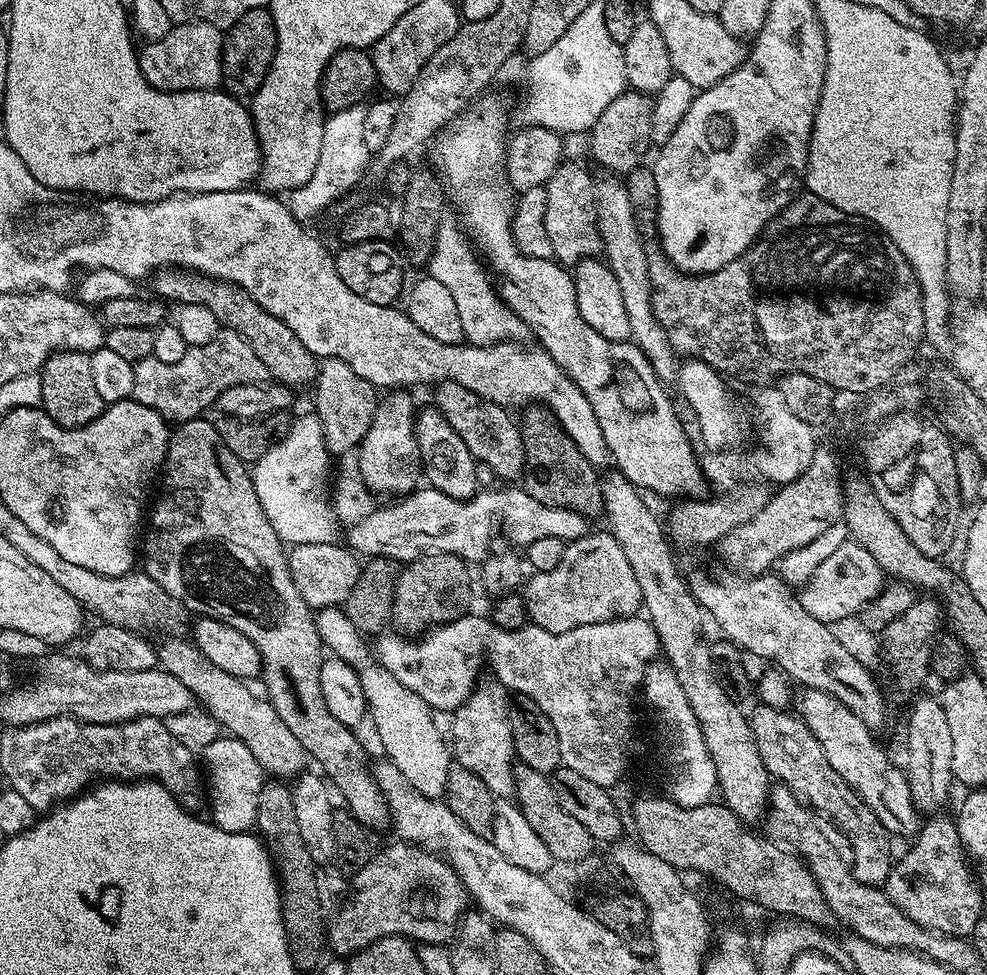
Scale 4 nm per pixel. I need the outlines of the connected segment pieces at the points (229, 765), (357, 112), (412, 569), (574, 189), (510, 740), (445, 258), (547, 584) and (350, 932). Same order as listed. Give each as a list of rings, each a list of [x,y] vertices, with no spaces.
[[[224,734],[206,746],[202,754],[202,772],[206,777],[206,804],[212,807],[211,823],[227,832],[249,831],[255,825],[258,796],[266,781],[265,770],[258,766],[258,758],[250,754],[243,742]]]
[[[363,105],[348,107],[346,110],[331,113],[324,121],[321,157],[310,181],[293,189],[288,196],[288,205],[296,220],[308,222],[311,216],[328,207],[334,198],[346,193],[363,174],[372,153],[365,144],[363,123],[366,110]]]
[[[450,554],[420,556],[417,560],[405,563],[394,590],[391,627],[397,633],[412,638],[453,624],[458,617],[465,615],[469,611],[468,603],[472,600],[472,576],[468,568],[469,565],[460,557]]]
[[[561,163],[546,185],[546,234],[552,243],[552,256],[565,266],[575,266],[584,257],[601,251],[596,223],[596,180],[580,164]]]
[[[487,678],[475,685],[468,699],[461,708],[451,713],[452,738],[450,748],[455,759],[466,770],[474,770],[486,786],[501,797],[508,798],[513,795],[516,787],[516,751],[514,738],[510,734],[510,718],[508,717],[508,701],[510,693],[499,680]]]
[[[441,223],[436,229],[432,254],[426,263],[427,275],[442,282],[442,286],[450,290],[450,298],[454,298],[454,306],[458,306],[458,315],[462,318],[464,340],[477,348],[486,348],[490,344],[527,341],[530,336],[527,326],[501,300],[494,284],[492,288],[493,277],[489,269],[482,263],[469,237],[464,236],[460,236],[459,230],[454,225]]]
[[[607,530],[595,532],[571,541],[565,547],[562,562],[558,562],[554,570],[532,572],[525,579],[522,595],[528,618],[542,630],[550,630],[554,634],[566,634],[566,630],[607,620],[622,620],[626,616],[635,616],[641,611],[644,603],[642,590],[638,590],[638,578],[634,578],[634,570],[626,562],[626,554],[622,554],[622,546],[618,546],[611,532]]]
[[[395,843],[386,845],[381,852],[380,849],[373,851],[366,866],[362,866],[362,870],[358,870],[355,876],[351,877],[352,893],[349,894],[348,901],[333,916],[331,913],[326,924],[326,944],[329,949],[332,947],[337,952],[335,954],[337,957],[353,956],[384,936],[401,935],[405,938],[420,936],[419,941],[423,944],[441,946],[447,945],[455,937],[460,917],[466,911],[464,903],[469,903],[470,900],[468,891],[458,878],[458,874],[443,856],[427,852],[417,844]]]

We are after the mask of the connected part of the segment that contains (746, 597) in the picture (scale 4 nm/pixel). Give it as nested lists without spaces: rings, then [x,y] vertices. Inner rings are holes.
[[[704,572],[687,573],[686,579],[692,596],[698,601],[701,609],[709,617],[716,619],[716,624],[745,653],[753,652],[764,660],[773,660],[775,667],[783,672],[785,677],[794,679],[804,688],[816,688],[827,696],[832,696],[854,713],[861,722],[872,730],[878,730],[884,724],[884,696],[876,686],[875,680],[868,673],[868,668],[835,636],[833,629],[827,624],[818,622],[794,598],[794,592],[776,574],[765,574],[751,578],[737,579],[737,584],[715,584]]]

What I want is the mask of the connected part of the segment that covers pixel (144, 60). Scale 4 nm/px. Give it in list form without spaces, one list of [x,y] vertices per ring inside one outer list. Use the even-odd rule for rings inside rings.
[[[192,20],[188,24],[176,24],[166,34],[166,38],[149,40],[139,49],[140,69],[154,86],[163,92],[211,92],[219,89],[222,84],[222,46],[224,45],[224,32],[212,24],[201,20]]]

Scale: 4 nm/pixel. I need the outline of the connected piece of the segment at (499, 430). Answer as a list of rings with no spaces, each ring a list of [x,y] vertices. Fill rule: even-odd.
[[[453,380],[443,381],[436,390],[434,407],[444,415],[446,422],[450,422],[450,426],[454,426],[454,434],[466,442],[466,450],[470,450],[477,465],[484,467],[485,464],[498,479],[508,480],[504,482],[519,481],[524,475],[524,447],[517,421],[508,417],[509,409],[475,396]]]

